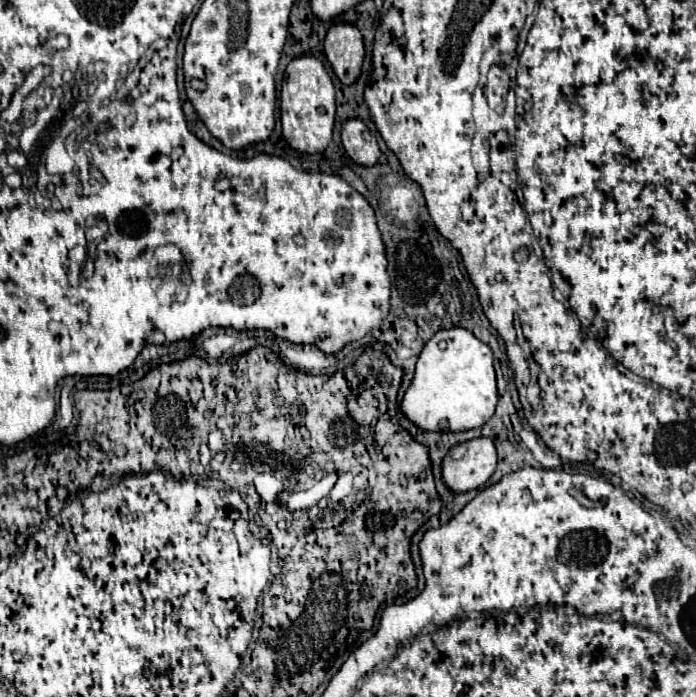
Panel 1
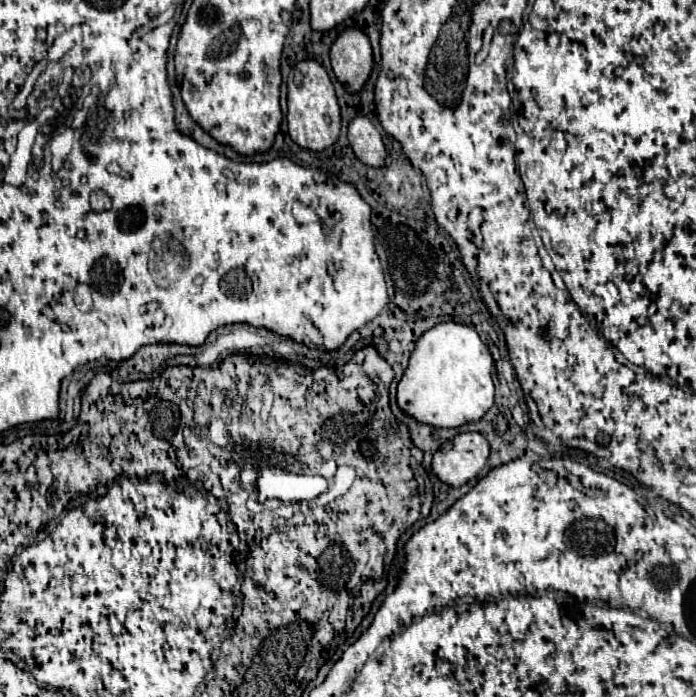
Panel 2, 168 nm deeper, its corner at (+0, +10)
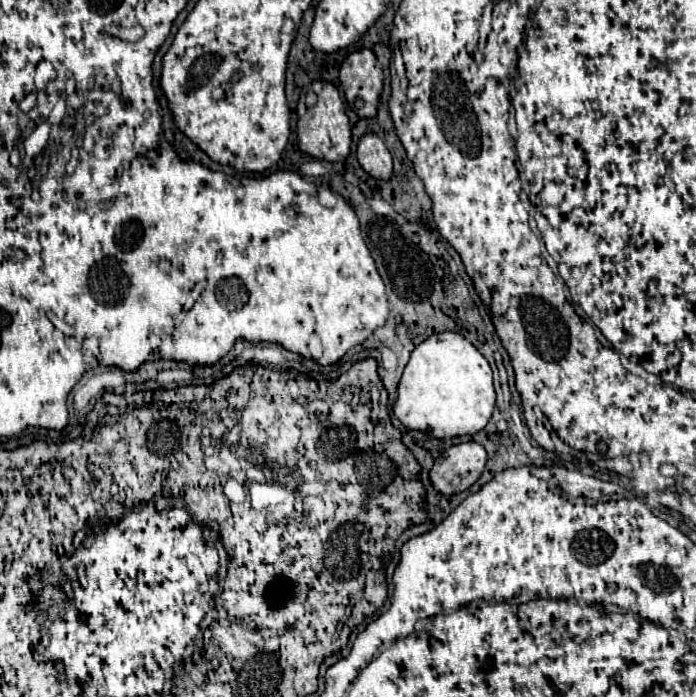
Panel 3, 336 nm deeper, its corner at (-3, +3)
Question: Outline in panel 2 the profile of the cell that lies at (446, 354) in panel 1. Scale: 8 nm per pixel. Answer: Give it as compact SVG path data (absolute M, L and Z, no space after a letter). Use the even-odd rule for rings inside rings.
M453 321L439 323L417 339L409 365L397 385L397 405L409 417L433 427L461 427L465 423L479 421L493 405L491 367L493 367L493 357L487 345L479 339L475 329Z

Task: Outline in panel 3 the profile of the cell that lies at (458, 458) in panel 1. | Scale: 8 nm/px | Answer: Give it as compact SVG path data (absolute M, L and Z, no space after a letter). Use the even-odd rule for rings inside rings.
M462 442L450 446L430 470L430 480L440 494L456 494L468 490L484 472L486 450L478 442Z

